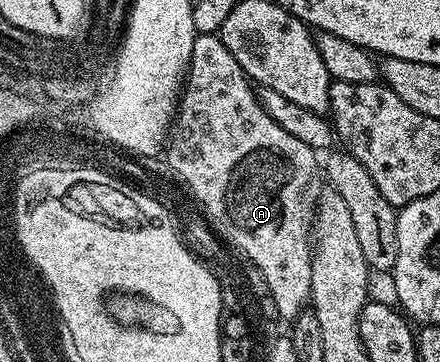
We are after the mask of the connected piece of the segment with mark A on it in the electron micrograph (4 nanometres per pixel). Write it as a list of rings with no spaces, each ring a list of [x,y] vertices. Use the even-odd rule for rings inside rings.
[[[200,33],[193,39],[193,55],[189,59],[189,67],[187,68],[187,76],[185,78],[185,88],[182,90],[179,98],[179,108],[176,112],[175,120],[172,124],[170,133],[173,134],[175,142],[171,144],[170,150],[167,154],[171,157],[172,165],[175,165],[175,169],[177,169],[179,173],[183,173],[183,176],[187,177],[188,182],[191,183],[188,190],[195,190],[195,194],[197,195],[195,201],[198,204],[198,208],[201,210],[202,216],[205,218],[206,224],[208,221],[208,223],[215,228],[212,230],[214,230],[218,236],[229,239],[230,241],[238,241],[239,245],[243,245],[243,248],[247,249],[247,252],[251,253],[251,257],[255,258],[255,261],[259,262],[260,269],[263,269],[264,273],[267,273],[271,289],[274,290],[276,296],[275,300],[279,302],[279,308],[283,311],[283,313],[289,313],[293,318],[298,317],[300,313],[304,312],[304,310],[308,308],[311,300],[311,254],[313,252],[313,237],[311,232],[313,229],[313,209],[309,204],[309,197],[307,201],[307,192],[310,191],[311,184],[315,181],[315,157],[317,157],[316,150],[305,147],[305,143],[301,143],[301,139],[297,139],[295,136],[289,135],[289,131],[284,131],[281,127],[277,127],[277,123],[273,123],[273,119],[269,119],[269,115],[265,111],[265,107],[259,102],[259,95],[253,88],[251,78],[245,75],[245,71],[241,67],[241,63],[237,63],[237,59],[233,59],[233,55],[229,55],[229,47],[225,47],[225,43],[221,43],[219,36],[213,33]]]

